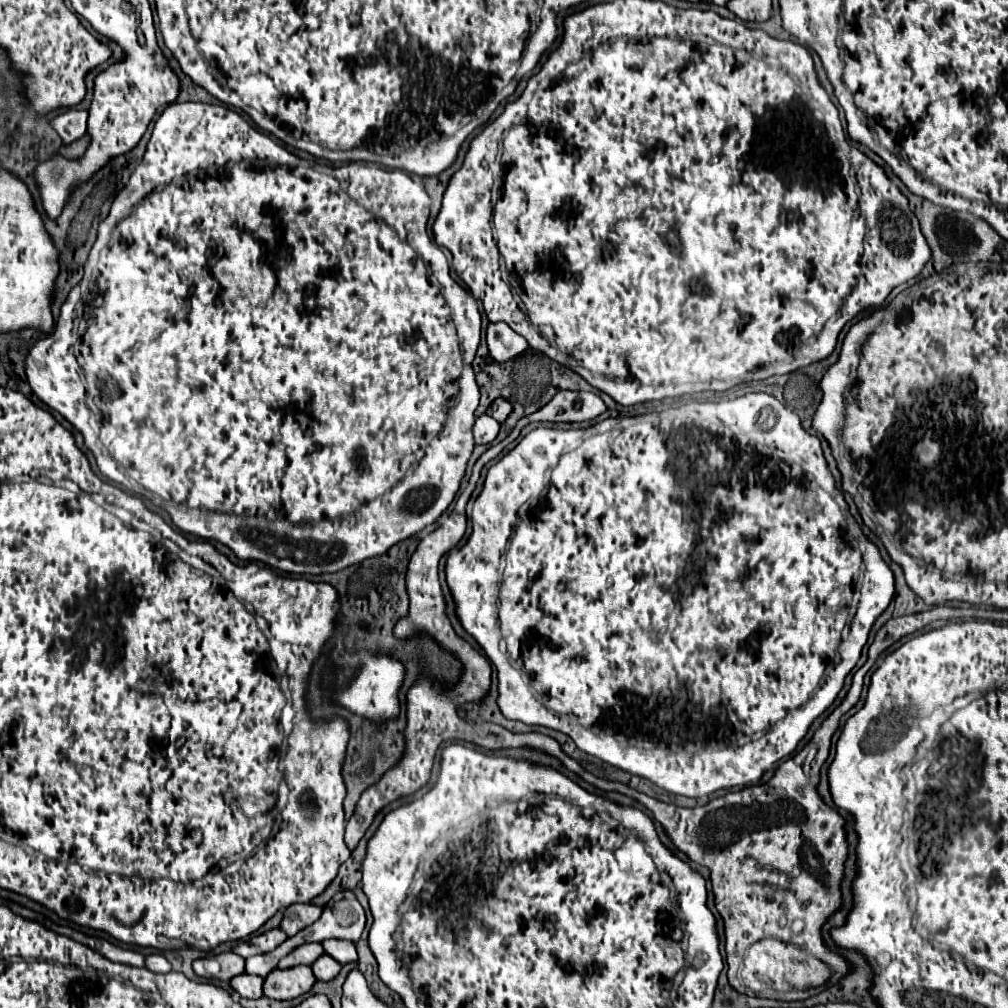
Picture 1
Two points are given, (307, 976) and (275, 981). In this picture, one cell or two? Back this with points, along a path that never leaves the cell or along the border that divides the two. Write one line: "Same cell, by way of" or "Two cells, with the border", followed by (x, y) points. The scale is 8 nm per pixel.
Same cell, by way of (291, 981)

